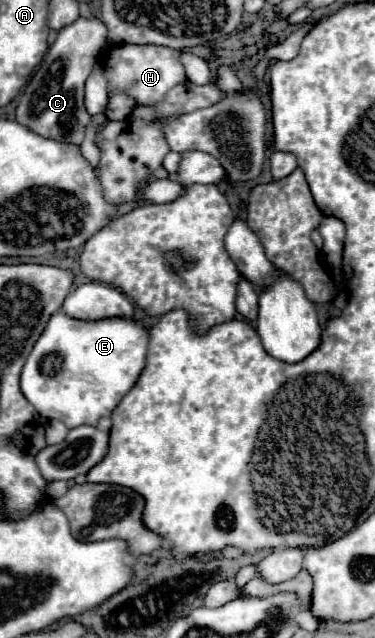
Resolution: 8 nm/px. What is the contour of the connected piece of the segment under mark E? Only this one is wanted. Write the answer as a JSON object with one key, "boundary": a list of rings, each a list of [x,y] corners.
{"boundary":[[[55,312],[23,366],[21,392],[45,418],[51,420],[57,418],[65,422],[67,428],[77,428],[83,424],[95,426],[101,416],[111,416],[121,398],[137,382],[137,376],[145,366],[147,344],[149,344],[149,328],[143,322],[137,322],[135,318],[77,320],[63,312]]]}

